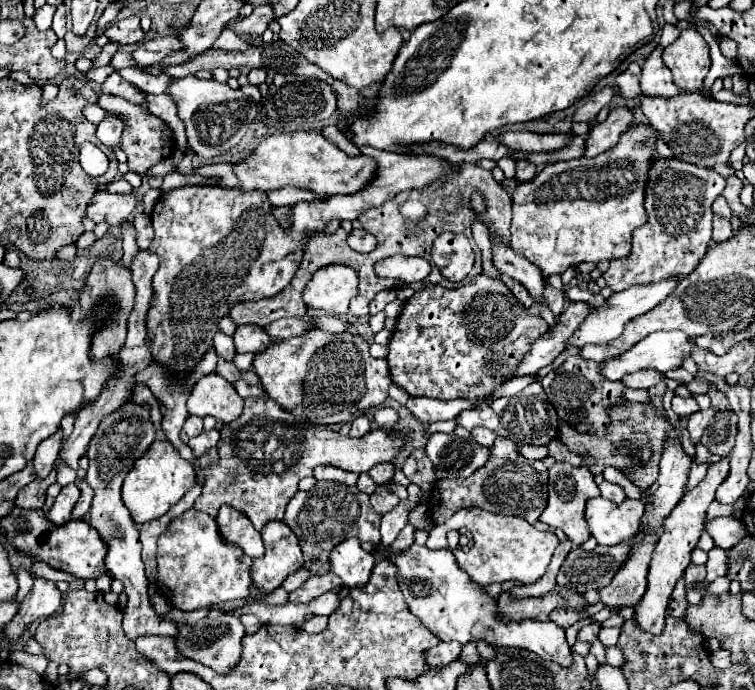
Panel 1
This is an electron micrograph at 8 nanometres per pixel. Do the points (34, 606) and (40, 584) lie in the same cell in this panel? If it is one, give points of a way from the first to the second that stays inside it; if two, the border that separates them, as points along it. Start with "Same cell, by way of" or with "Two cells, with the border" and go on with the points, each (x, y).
Same cell, by way of (38, 595)

